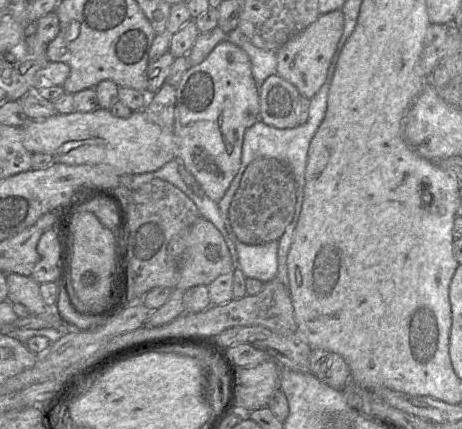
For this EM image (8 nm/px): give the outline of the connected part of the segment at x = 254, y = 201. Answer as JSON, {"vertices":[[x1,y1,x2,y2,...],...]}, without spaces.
{"vertices":[[259,158,251,162,229,207,229,221,240,242,260,245,278,241,291,223,296,205,296,183,287,168,276,159]]}

